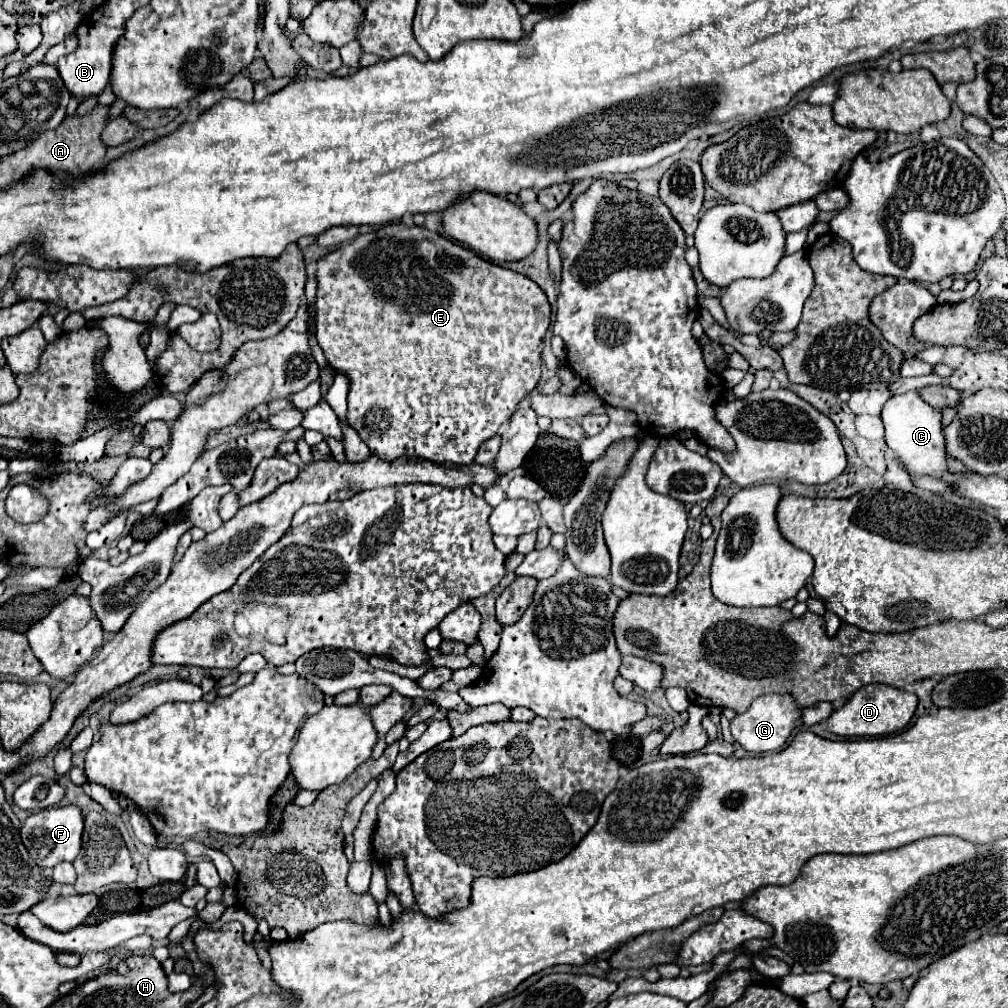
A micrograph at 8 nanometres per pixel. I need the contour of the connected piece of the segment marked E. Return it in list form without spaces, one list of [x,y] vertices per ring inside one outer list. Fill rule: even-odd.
[[[402,221],[386,225],[378,231],[358,235],[352,243],[328,253],[318,261],[318,295],[316,295],[316,339],[324,349],[330,367],[342,369],[350,377],[348,395],[348,423],[358,431],[360,439],[368,445],[370,453],[380,459],[398,459],[402,455],[432,459],[436,463],[472,465],[484,439],[494,437],[500,425],[510,419],[518,401],[526,397],[540,379],[540,343],[550,327],[550,303],[544,291],[528,277],[504,269],[476,255],[474,251],[452,243],[440,233],[432,233],[426,227],[408,227]]]

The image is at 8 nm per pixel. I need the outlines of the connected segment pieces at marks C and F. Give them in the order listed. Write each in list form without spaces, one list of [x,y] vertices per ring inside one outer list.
[[[918,389],[902,393],[902,395],[894,395],[894,399],[888,399],[888,403],[882,409],[882,421],[886,427],[886,443],[890,449],[898,453],[906,469],[916,477],[932,475],[940,479],[948,469],[940,419],[942,419],[942,413],[930,407],[926,401],[922,401]]]
[[[66,805],[66,807],[56,807],[56,809],[52,807],[46,811],[32,813],[22,823],[20,835],[22,835],[24,847],[28,849],[30,857],[38,867],[54,867],[56,863],[76,859],[82,845],[82,829],[84,829],[82,811],[76,805]]]

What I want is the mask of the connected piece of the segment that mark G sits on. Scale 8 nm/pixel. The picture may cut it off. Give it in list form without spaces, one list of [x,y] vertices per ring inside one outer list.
[[[764,695],[758,697],[746,713],[736,715],[730,721],[730,733],[734,737],[736,743],[740,743],[746,751],[752,753],[766,753],[766,751],[778,751],[788,735],[794,729],[794,723],[800,719],[800,709],[796,707],[796,703],[792,701],[790,695]]]

